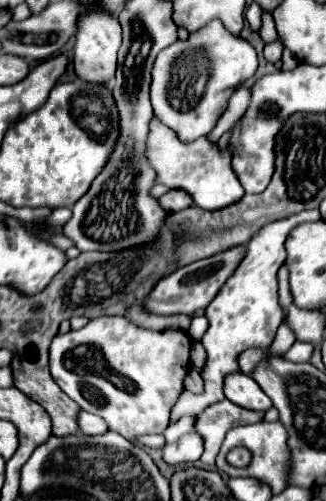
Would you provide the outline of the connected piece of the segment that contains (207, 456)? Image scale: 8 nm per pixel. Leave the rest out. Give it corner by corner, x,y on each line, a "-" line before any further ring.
227,399
209,405
203,413
197,415
195,431
203,435
205,439
205,451
201,455
201,461
207,465
215,463
215,457
219,453
219,447
225,439
225,433
235,425
247,425
247,423
259,423
263,421
261,411
249,411
243,409

